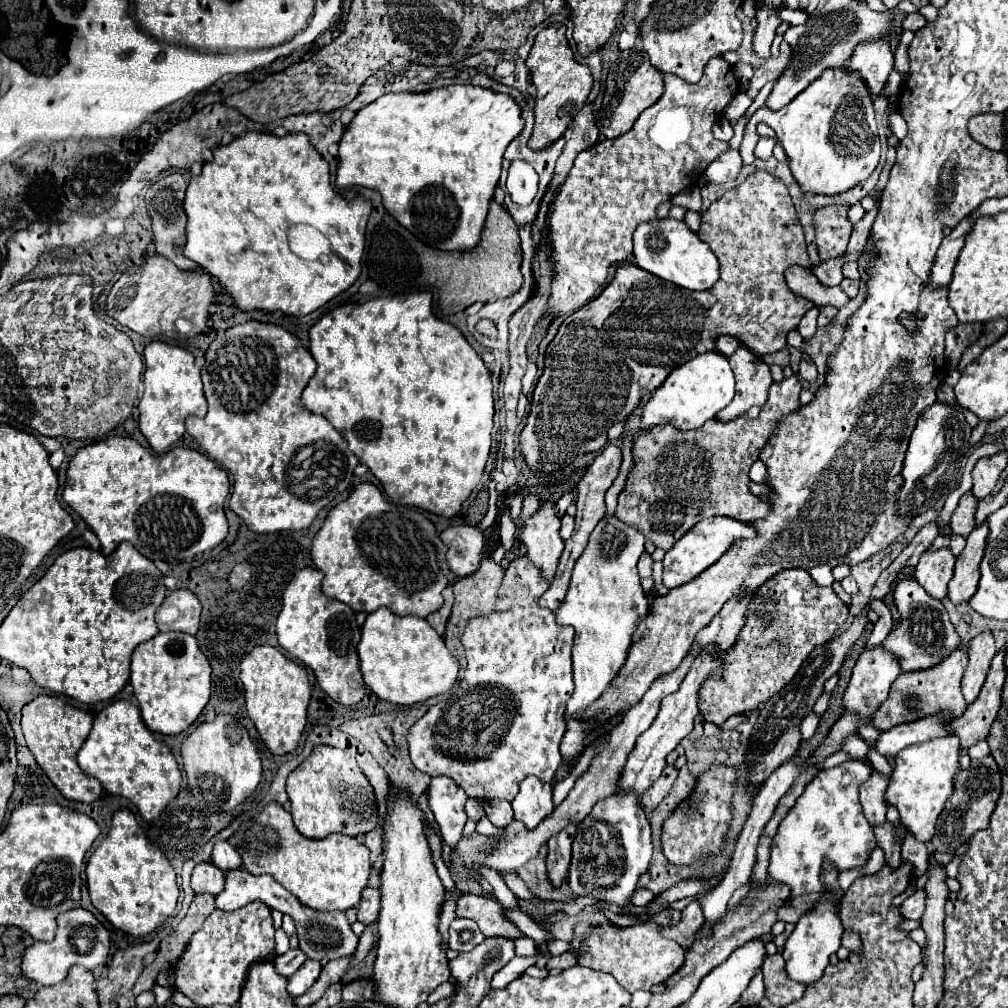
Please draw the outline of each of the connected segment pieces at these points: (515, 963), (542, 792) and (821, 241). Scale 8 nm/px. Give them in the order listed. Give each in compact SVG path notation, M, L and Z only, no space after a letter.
M540 946L537 953L533 955L531 959L515 957L513 961L509 961L509 965L505 965L505 967L493 977L491 987L493 987L493 989L503 989L503 987L507 987L507 985L509 985L513 979L517 979L525 969L535 965L539 954L545 956L547 959L550 958L545 946Z
M525 777L517 797L511 801L515 819L525 827L535 829L547 815L553 813L551 801L551 783L541 783L541 779Z
M825 207L815 211L819 257L823 261L845 253L853 225L847 219L849 207Z

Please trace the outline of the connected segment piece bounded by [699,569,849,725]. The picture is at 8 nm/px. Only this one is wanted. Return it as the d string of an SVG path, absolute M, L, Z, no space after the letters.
M785 569L767 579L749 605L737 643L723 659L723 671L709 675L699 689L703 719L721 725L727 717L753 711L759 703L771 699L793 679L805 657L833 637L847 615L847 605L835 591L831 587L819 587L805 569Z

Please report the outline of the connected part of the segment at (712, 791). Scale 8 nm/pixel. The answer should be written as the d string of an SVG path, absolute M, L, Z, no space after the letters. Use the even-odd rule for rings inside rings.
M713 765L701 775L695 791L677 807L677 811L663 825L663 853L675 865L689 865L711 851L719 851L725 841L727 823L731 819L731 795L735 791L735 769Z

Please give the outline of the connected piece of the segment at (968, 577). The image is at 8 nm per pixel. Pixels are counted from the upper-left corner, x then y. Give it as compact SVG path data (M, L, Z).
M983 523L973 529L967 537L963 553L957 557L955 575L949 581L949 599L959 605L973 597L979 583L979 563L985 553L985 539L989 535L989 525Z

